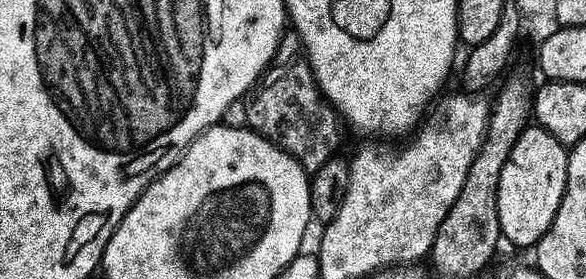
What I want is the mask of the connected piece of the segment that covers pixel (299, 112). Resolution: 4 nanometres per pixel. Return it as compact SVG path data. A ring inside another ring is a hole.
M296 32L286 33L281 39L281 47L277 49L272 66L258 81L248 102L248 129L289 153L306 174L317 174L323 164L338 157L343 119L322 94L303 40Z

